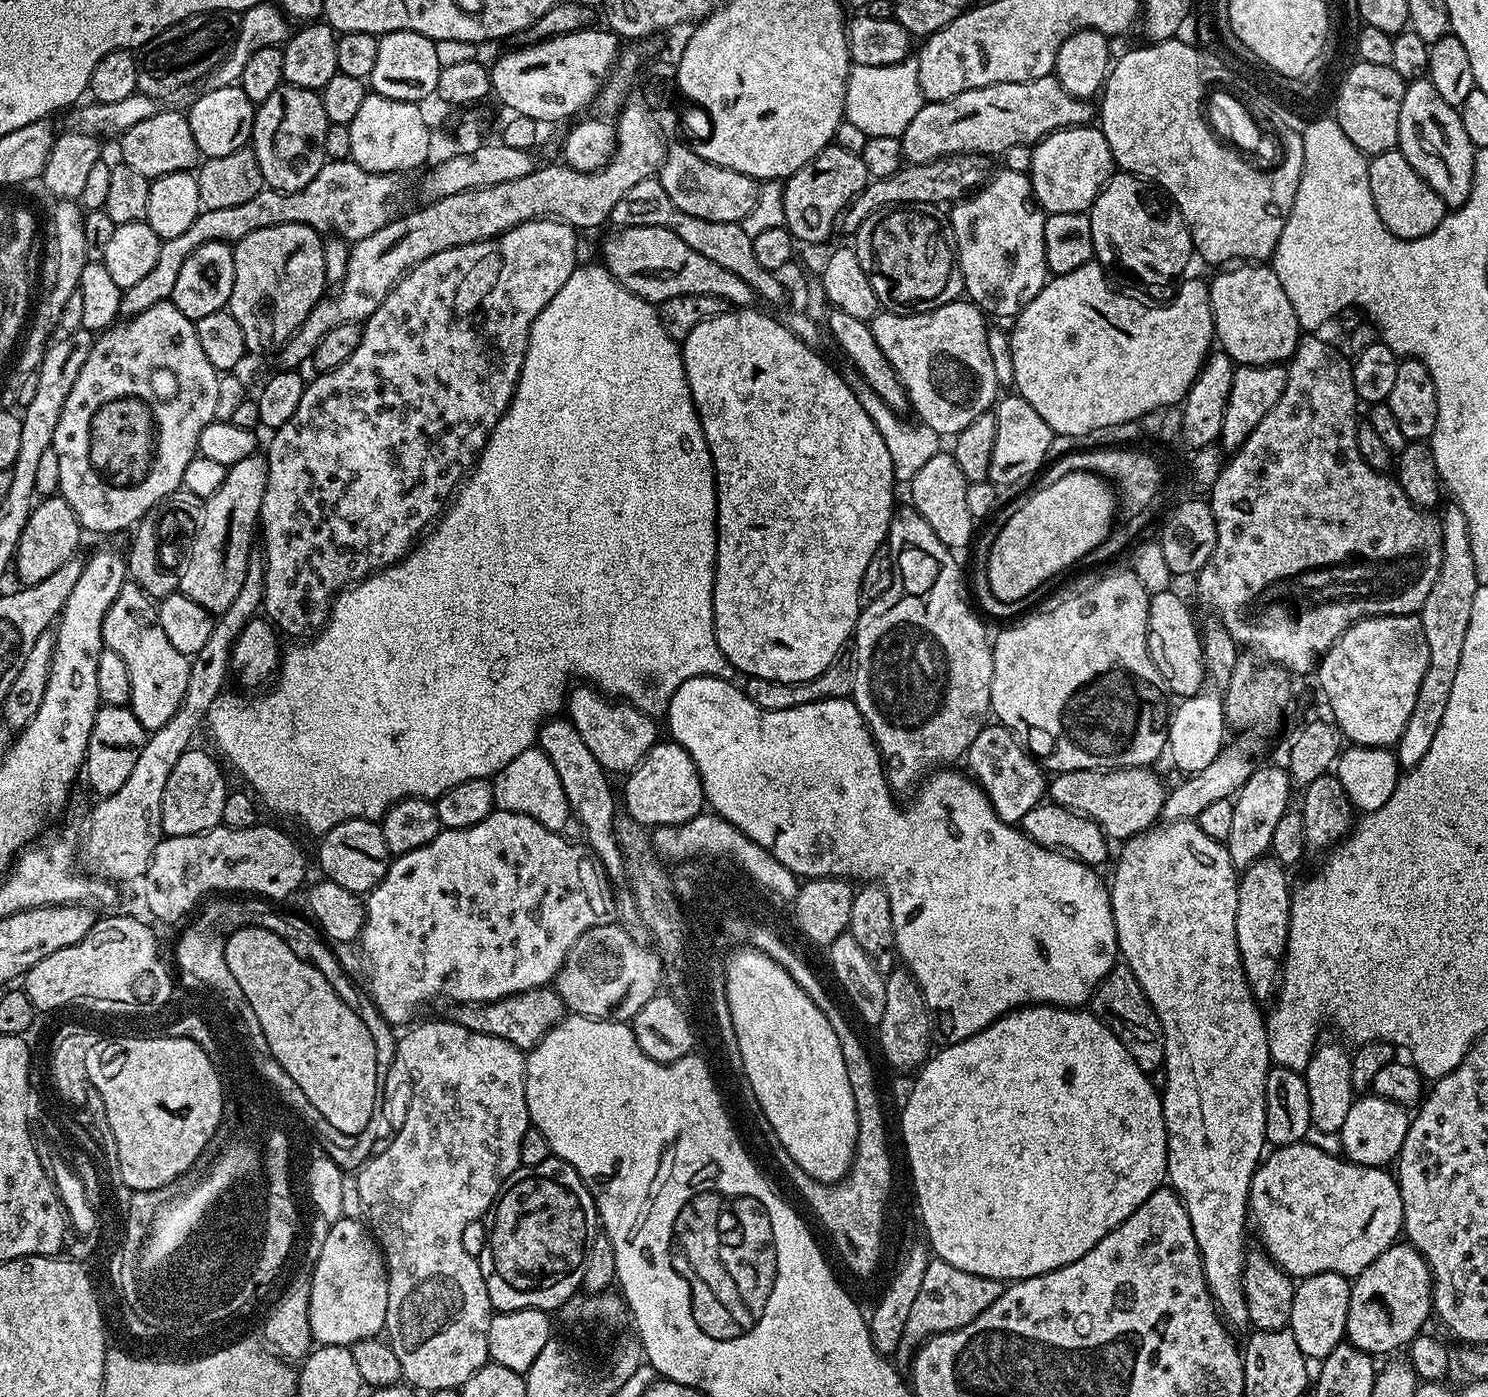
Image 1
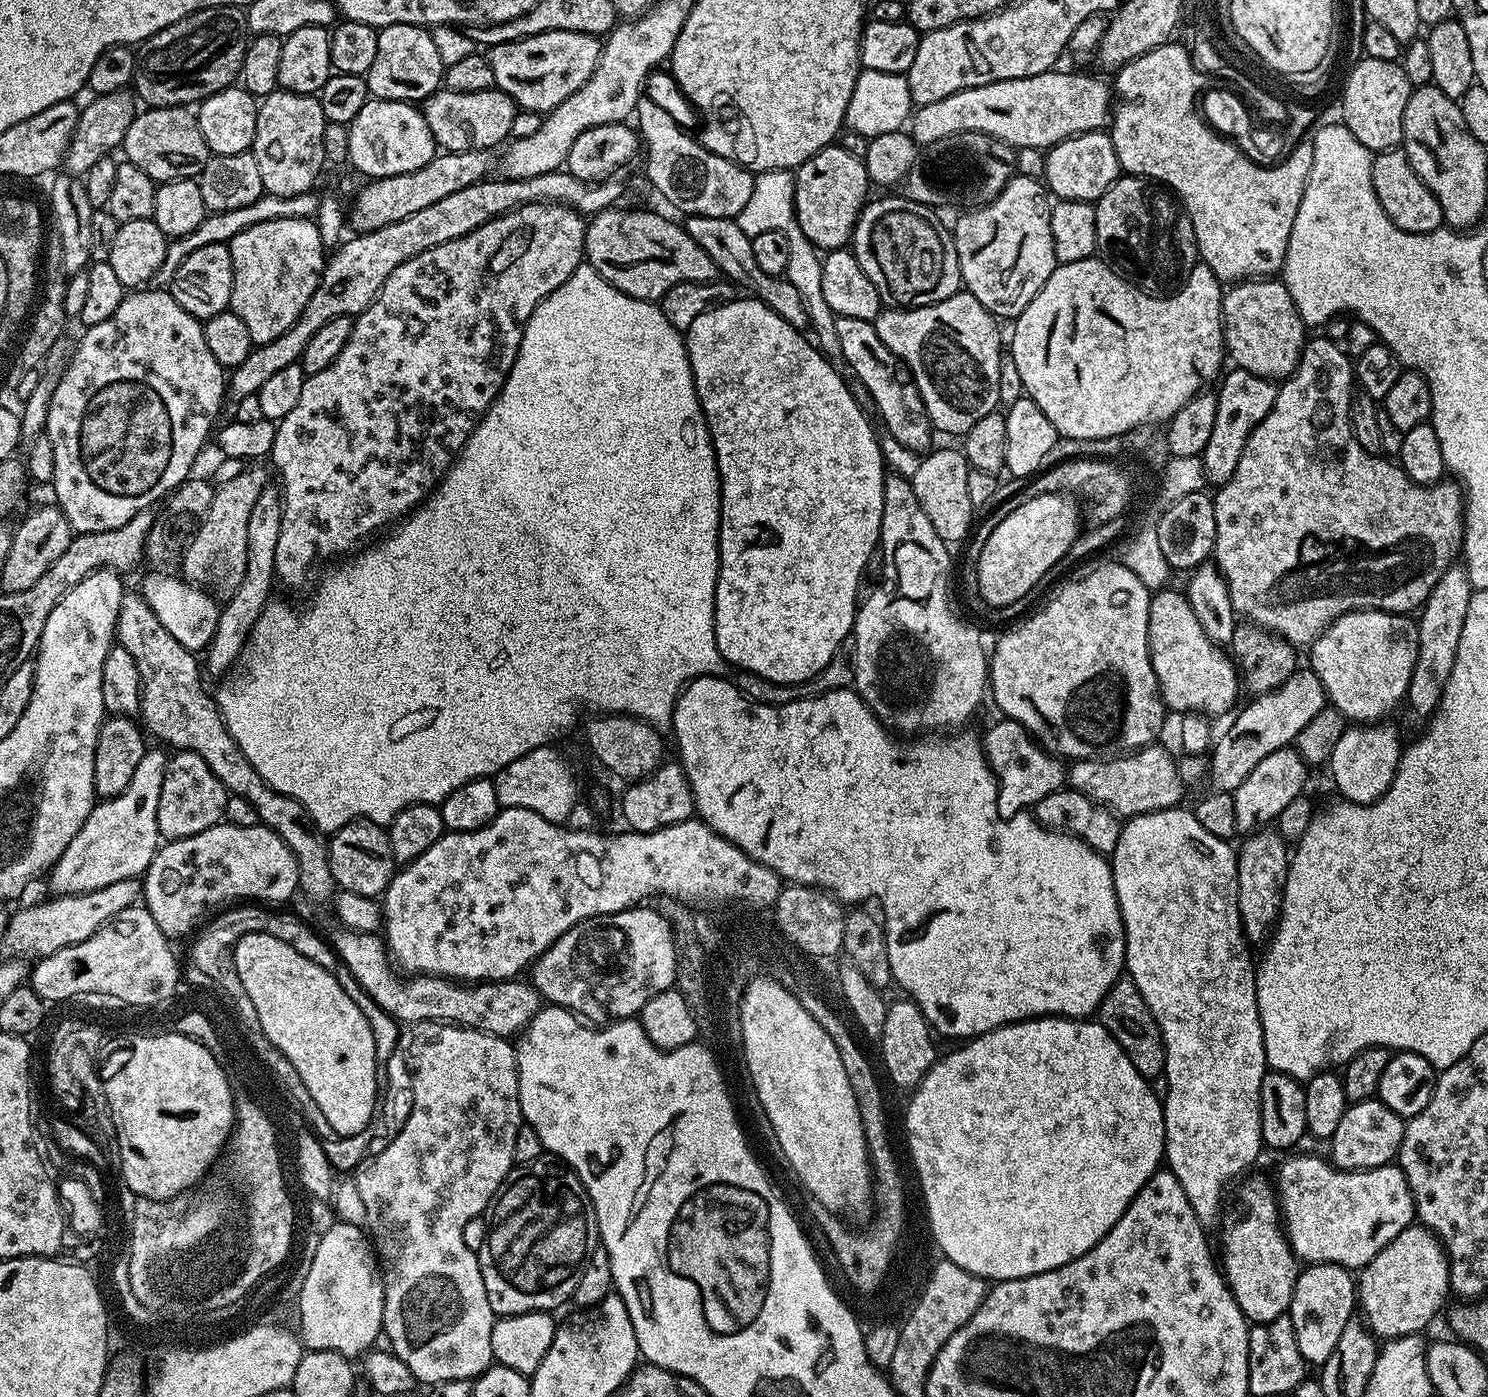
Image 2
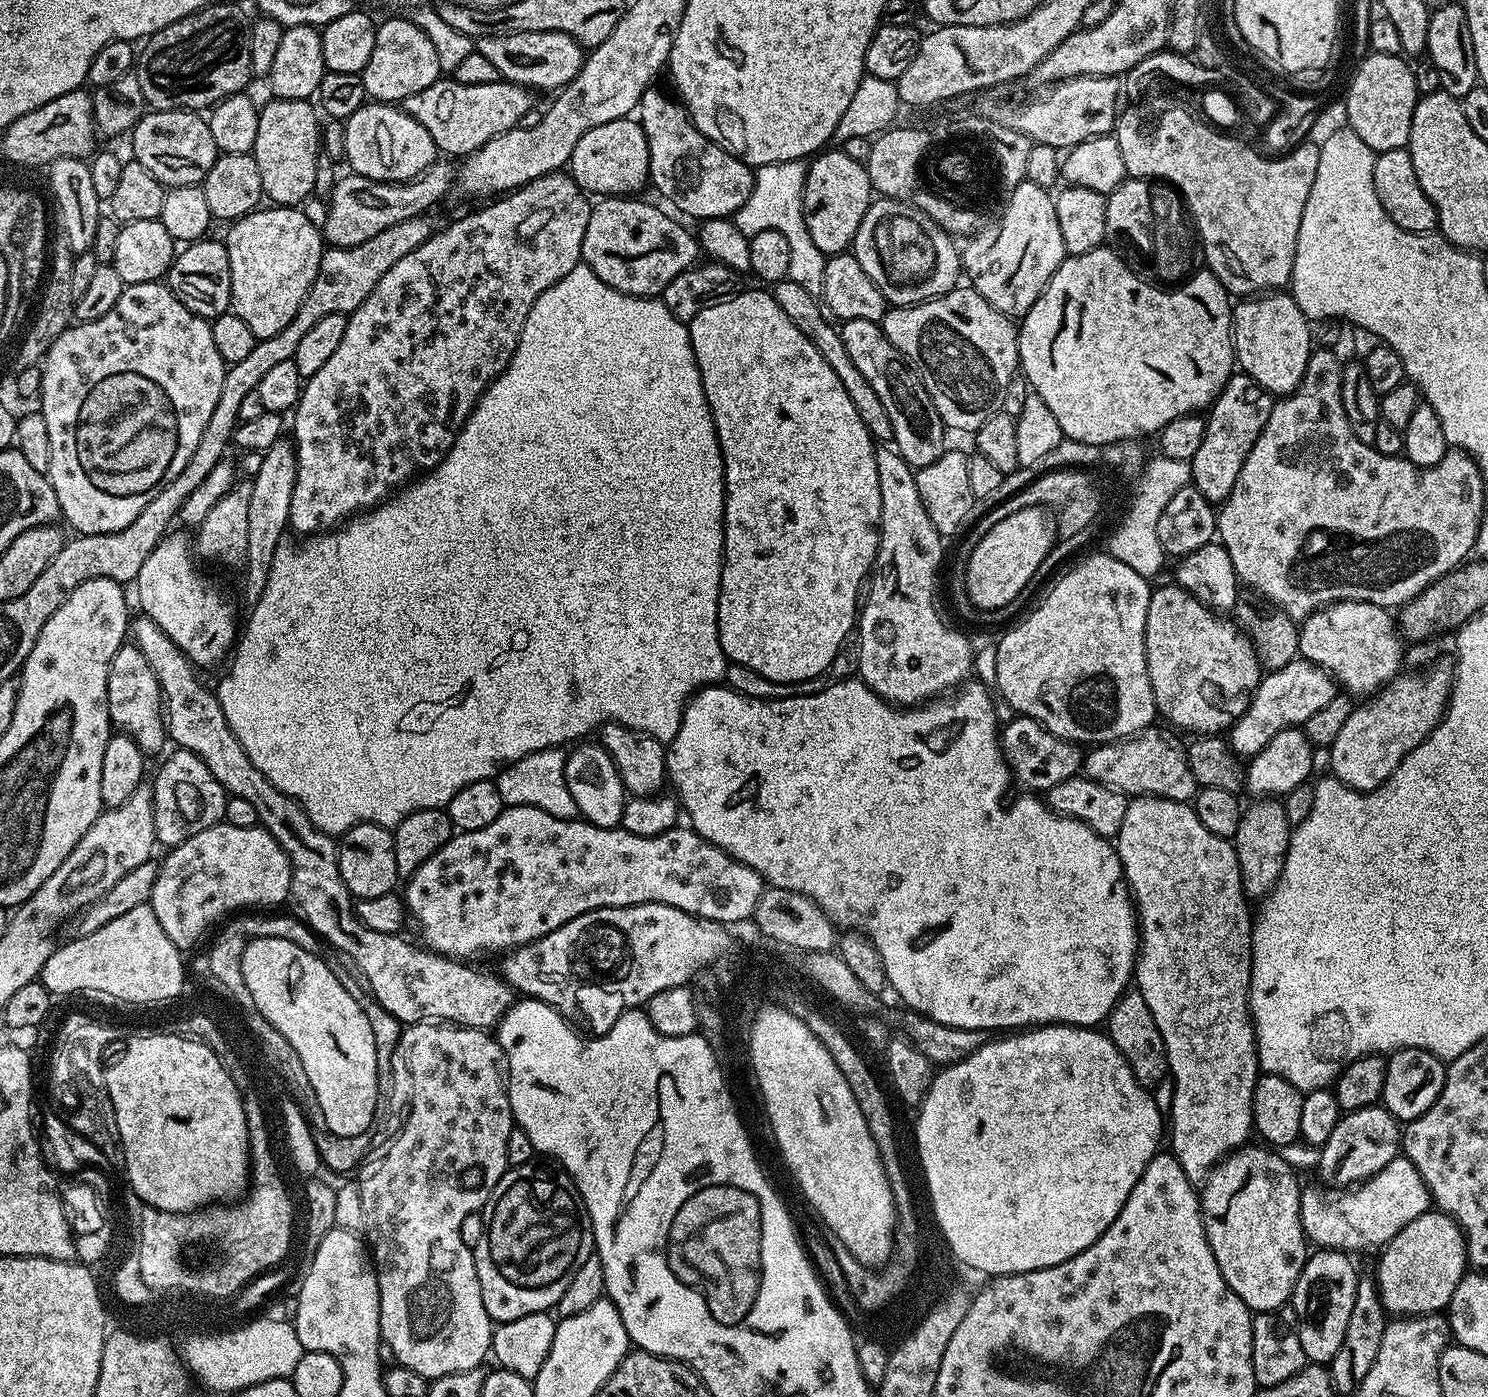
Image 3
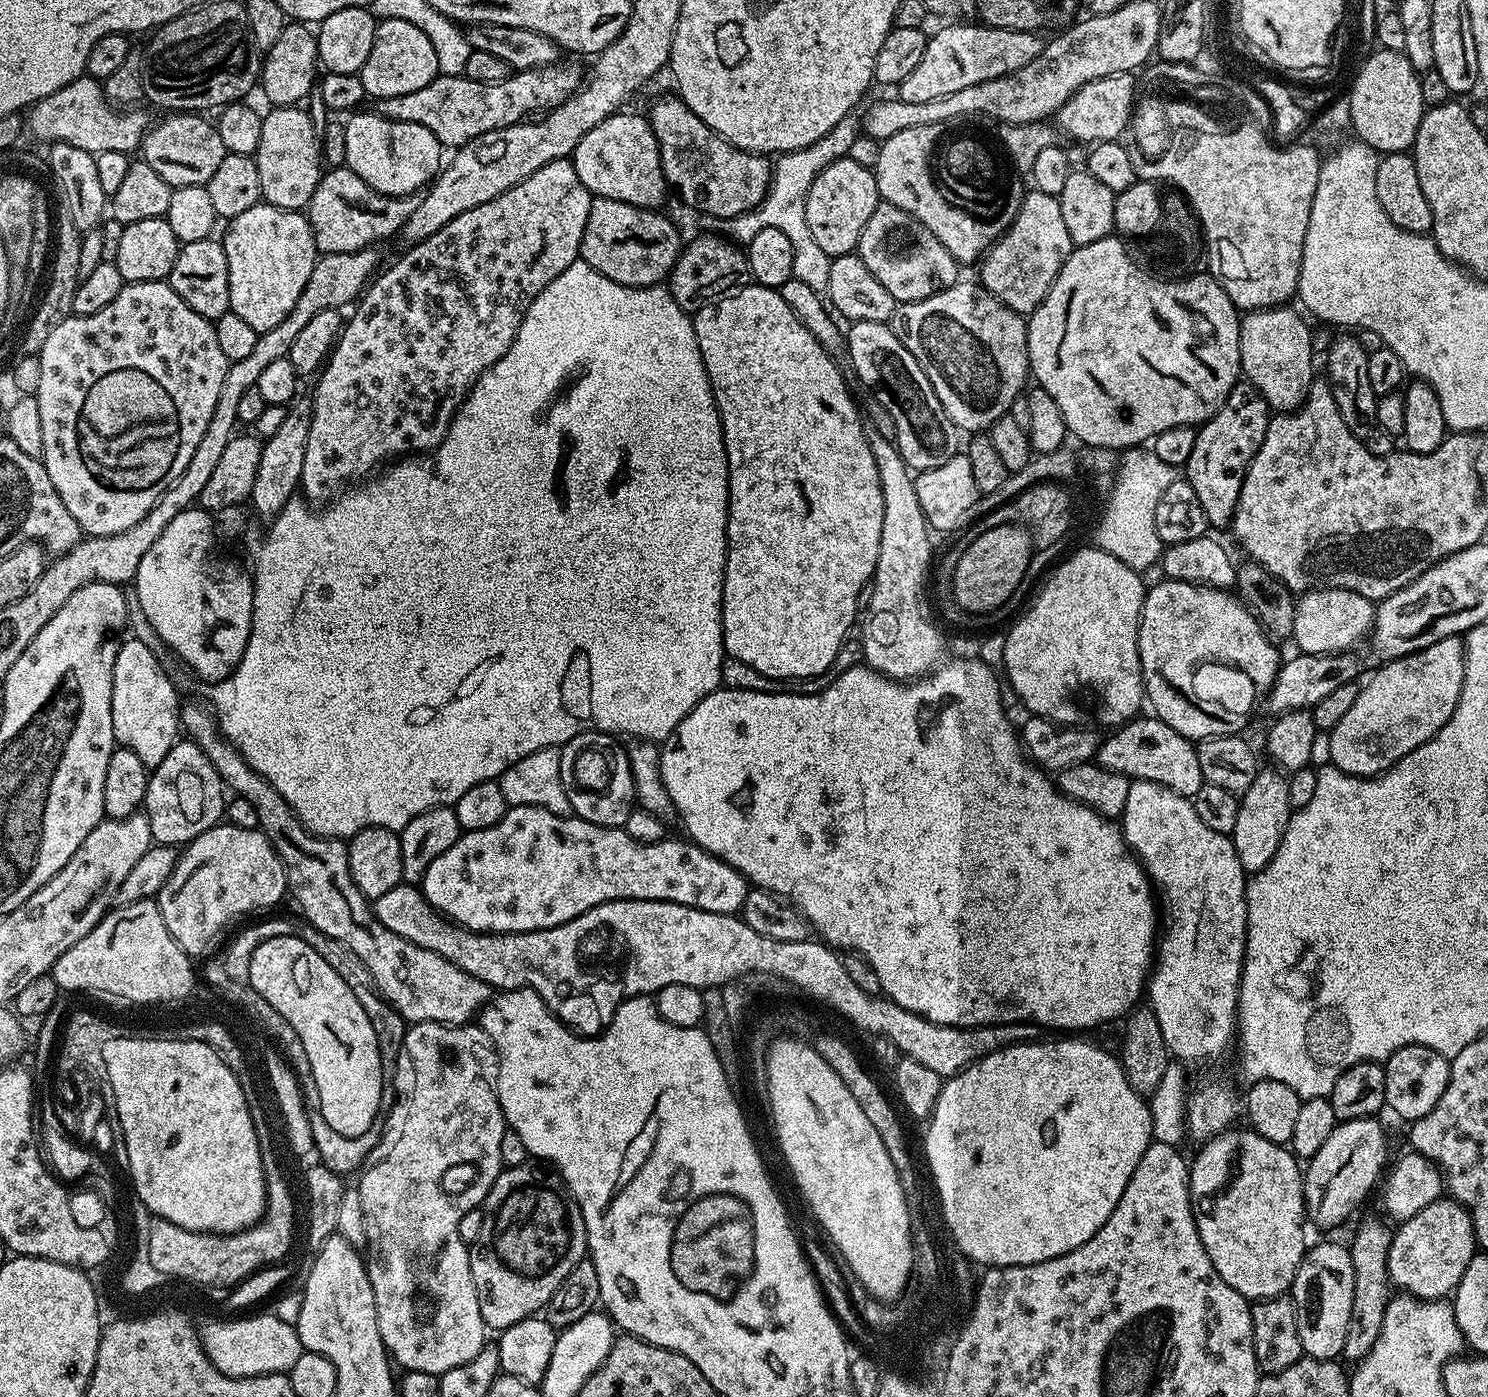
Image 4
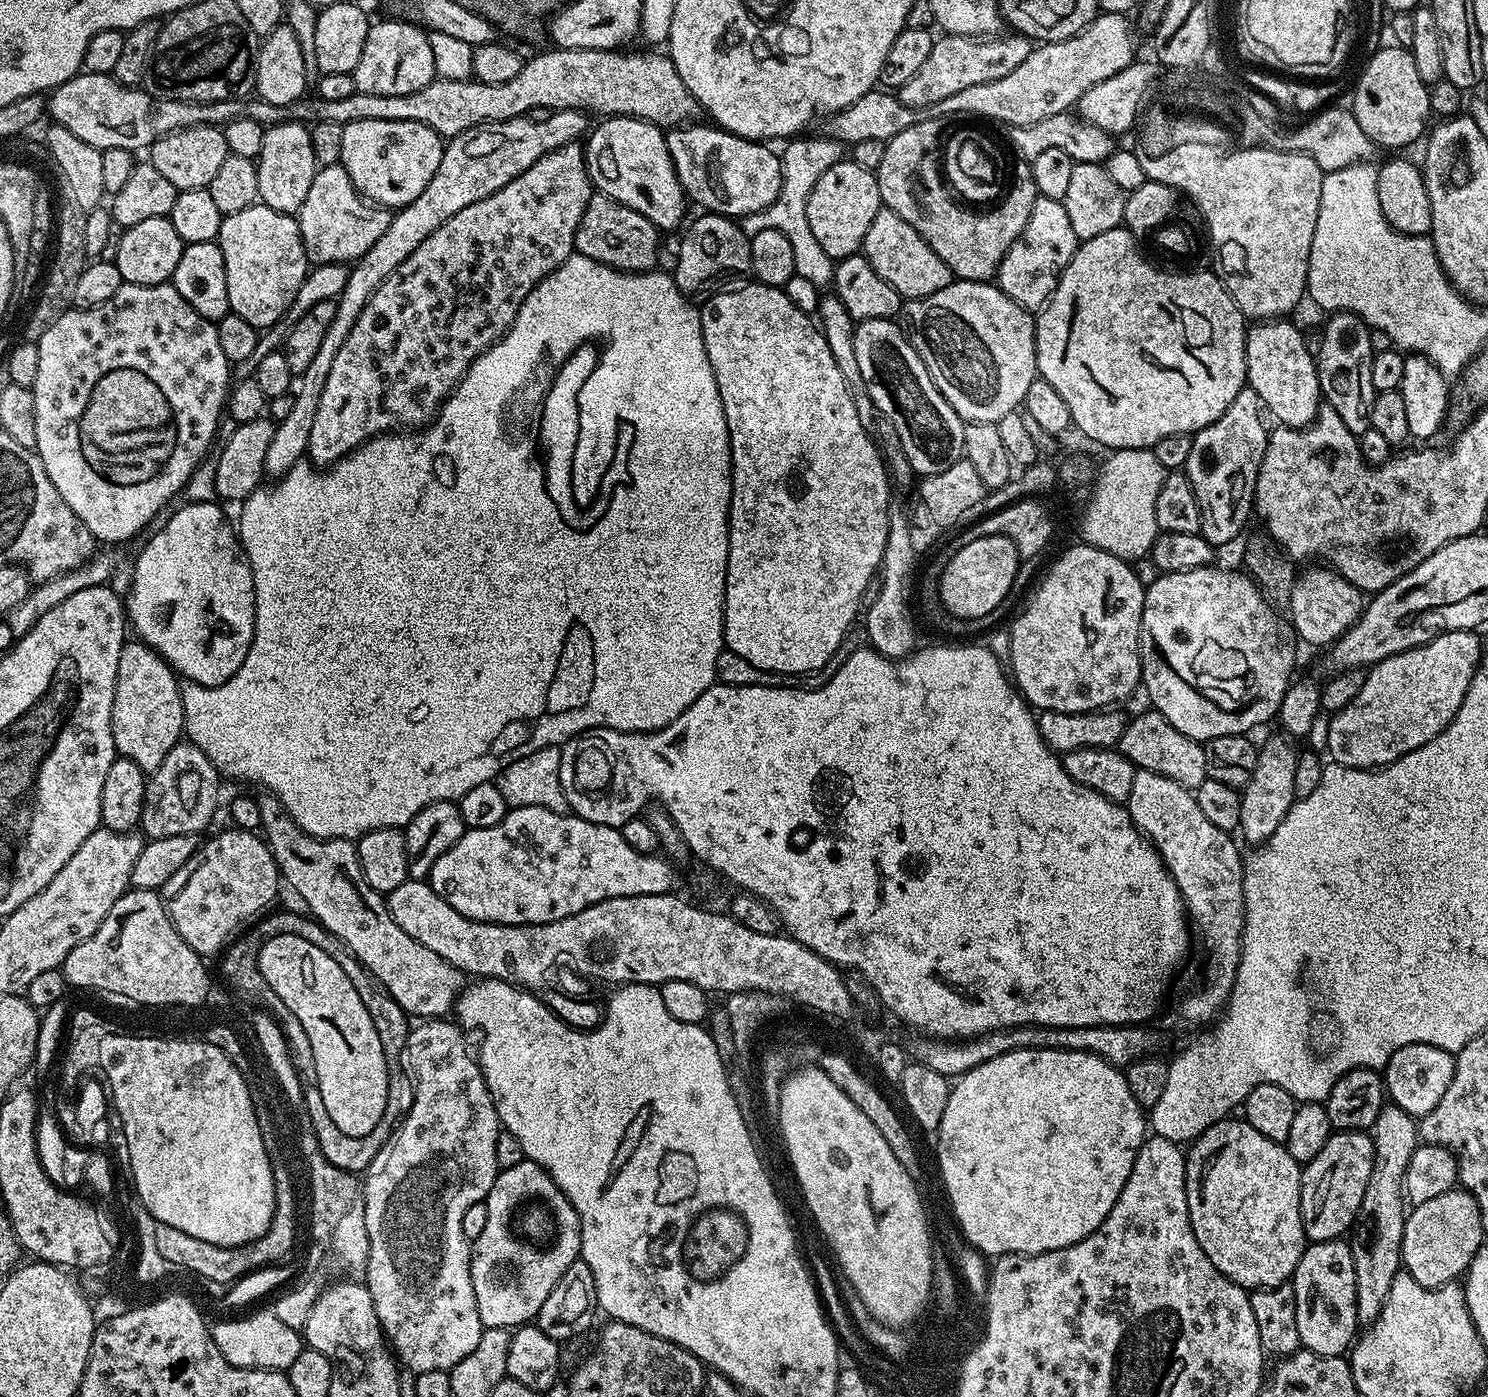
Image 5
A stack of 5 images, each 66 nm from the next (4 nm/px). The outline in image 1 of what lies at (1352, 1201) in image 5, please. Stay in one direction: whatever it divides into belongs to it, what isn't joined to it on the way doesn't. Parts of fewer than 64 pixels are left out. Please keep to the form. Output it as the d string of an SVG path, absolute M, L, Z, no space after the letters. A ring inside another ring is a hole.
M1375 1094L1357 1095L1346 1114L1346 1122L1342 1122L1338 1133L1343 1155L1353 1164L1365 1164L1371 1168L1391 1165L1400 1155L1402 1142L1406 1142L1409 1123L1409 1109L1401 1104L1395 1104Z

